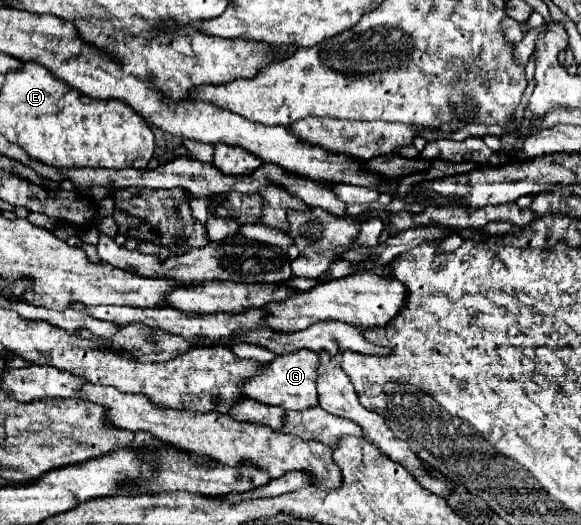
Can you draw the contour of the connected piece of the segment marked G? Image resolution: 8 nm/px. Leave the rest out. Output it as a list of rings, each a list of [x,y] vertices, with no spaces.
[[[302,349],[298,353],[280,355],[274,361],[266,363],[260,375],[254,375],[252,379],[248,379],[248,383],[244,383],[244,395],[248,399],[256,399],[266,405],[278,405],[284,409],[304,411],[308,407],[316,407],[318,405],[318,391],[316,391],[318,365],[320,365],[320,357],[316,355],[316,351]]]

